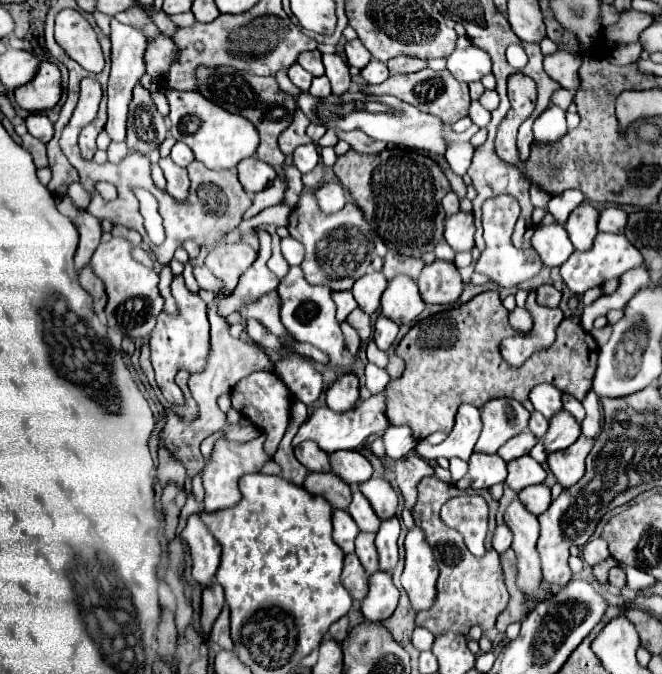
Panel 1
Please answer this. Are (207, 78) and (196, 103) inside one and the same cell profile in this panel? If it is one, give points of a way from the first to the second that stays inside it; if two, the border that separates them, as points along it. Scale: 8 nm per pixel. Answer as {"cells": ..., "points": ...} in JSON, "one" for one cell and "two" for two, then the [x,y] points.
{"cells":"two","points":[[198,91],[204,98],[211,100],[214,104],[218,104],[224,110],[247,118],[256,127],[259,134],[259,146],[255,155]]}

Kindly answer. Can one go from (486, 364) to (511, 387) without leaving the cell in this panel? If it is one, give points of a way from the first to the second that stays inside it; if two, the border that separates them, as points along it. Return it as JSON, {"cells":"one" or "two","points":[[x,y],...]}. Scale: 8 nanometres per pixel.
{"cells":"one","points":[[497,377]]}

